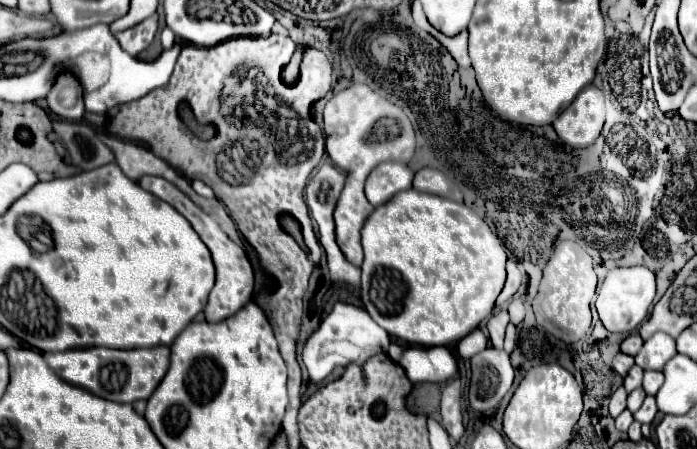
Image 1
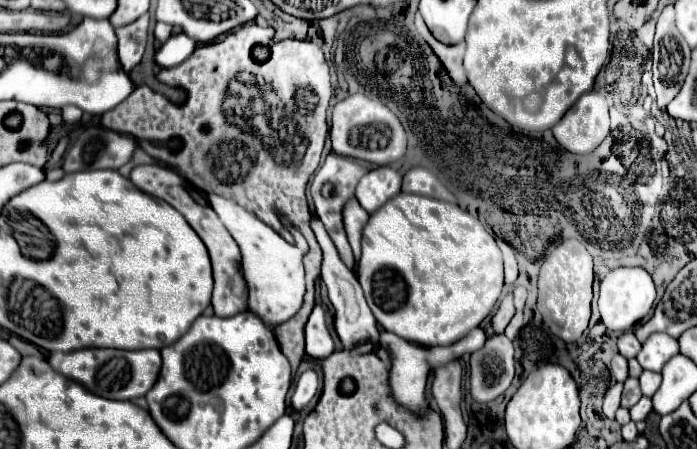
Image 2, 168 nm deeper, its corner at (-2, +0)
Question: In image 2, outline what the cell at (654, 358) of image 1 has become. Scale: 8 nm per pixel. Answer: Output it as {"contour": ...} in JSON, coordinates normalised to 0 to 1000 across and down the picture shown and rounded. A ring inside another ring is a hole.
{"contour":[[[934,744],[923,766],[920,784],[914,788],[914,802],[923,824],[948,829],[954,806],[963,802],[968,788],[974,788],[974,766],[968,753],[957,744]]]}

